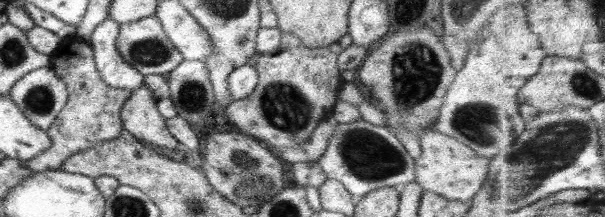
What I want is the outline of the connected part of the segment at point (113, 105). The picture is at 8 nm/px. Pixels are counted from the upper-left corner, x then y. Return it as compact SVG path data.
M75 36L63 37L62 44L50 57L49 66L66 83L68 98L48 129L52 146L34 158L23 161L23 165L33 172L60 169L62 163L72 154L95 146L98 142L118 138L123 129L122 107L132 93L128 89L108 86L100 78L91 46Z

